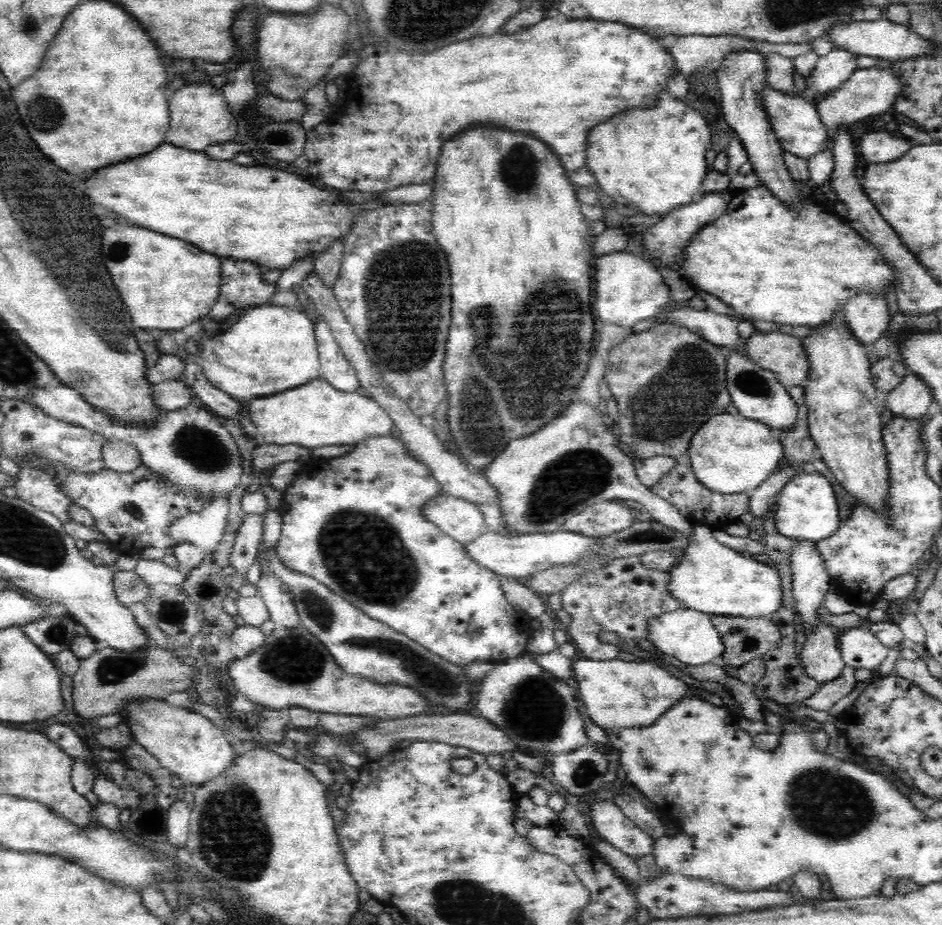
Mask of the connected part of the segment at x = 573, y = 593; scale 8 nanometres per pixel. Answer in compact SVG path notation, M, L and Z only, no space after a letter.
M633 557L614 562L608 569L574 582L561 594L563 606L573 618L566 628L568 639L588 660L609 661L616 658L620 654L620 646L600 641L600 631L616 632L625 644L633 645L636 640L646 639L644 627L648 618L682 608L679 602L669 597L664 581L665 572L646 570L640 565L638 557Z

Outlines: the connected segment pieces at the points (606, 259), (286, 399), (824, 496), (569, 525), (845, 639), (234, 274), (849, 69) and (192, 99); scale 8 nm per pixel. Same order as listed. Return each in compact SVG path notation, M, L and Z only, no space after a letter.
M624 251L594 257L594 316L600 321L632 327L674 305L672 292L650 261Z
M322 378L314 379L307 385L286 390L275 397L258 398L250 404L250 420L258 428L266 443L301 445L312 450L319 446L358 445L372 438L393 438L395 423L388 413L372 398L357 391L338 390Z
M809 471L796 476L781 488L773 501L772 522L781 537L798 542L816 542L834 534L840 517L834 490L822 474Z
M607 501L587 508L582 514L565 521L562 530L591 538L628 528L634 521L630 508Z
M868 627L852 628L837 636L836 646L845 666L852 669L876 669L889 649L870 633Z
M222 259L219 295L208 315L222 321L238 308L262 305L274 295L272 287L273 284L264 282L254 265Z
M832 49L820 56L812 72L808 87L816 89L818 95L825 95L847 82L856 70L860 69L860 57L852 51Z
M188 82L190 86L184 86L180 90L176 90L172 94L172 98L168 100L168 110L170 110L168 132L165 138L165 142L172 144L176 148L192 151L204 150L207 146L221 143L230 140L232 136L235 136L236 132L236 119L232 117L228 106L225 104L225 98L220 89L220 84L218 82L208 83L208 84L193 84Z

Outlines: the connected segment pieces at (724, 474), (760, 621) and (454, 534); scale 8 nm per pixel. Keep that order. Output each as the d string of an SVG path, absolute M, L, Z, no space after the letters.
M727 412L712 416L692 436L687 448L696 480L706 489L721 494L759 488L779 469L782 459L782 446L768 428L739 414Z
M770 614L757 617L745 617L734 615L710 615L710 624L716 629L722 645L717 663L721 666L744 666L744 664L762 659L768 650L774 650L779 646L781 634L779 627L772 620Z
M438 493L421 507L422 516L448 538L460 543L487 531L482 515L470 501Z

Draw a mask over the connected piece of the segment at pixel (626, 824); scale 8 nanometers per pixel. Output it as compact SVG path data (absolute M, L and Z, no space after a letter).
M598 800L588 806L590 827L598 840L610 848L630 856L637 862L642 856L653 854L655 839L626 816L613 802Z

